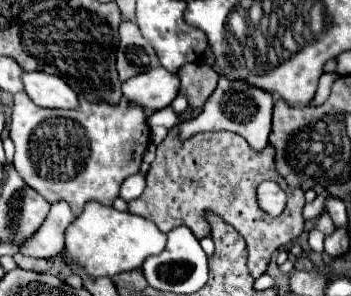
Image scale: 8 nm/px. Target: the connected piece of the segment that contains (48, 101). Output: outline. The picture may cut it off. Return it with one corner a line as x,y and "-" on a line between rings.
22,72
24,92
40,108
74,108
78,106
76,92
58,76
44,72

